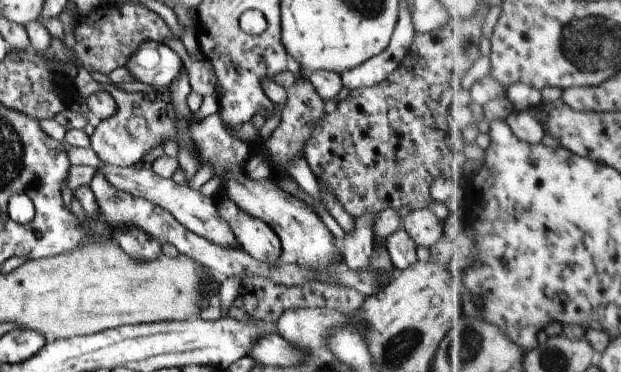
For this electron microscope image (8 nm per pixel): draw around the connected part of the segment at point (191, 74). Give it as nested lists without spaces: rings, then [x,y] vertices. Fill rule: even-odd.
[[[167,38],[164,44],[172,48],[180,57],[182,67],[186,71],[188,77],[190,91],[199,93],[202,97],[214,94],[217,91],[216,77],[213,68],[206,59],[203,58],[196,62],[191,61],[179,38]]]

